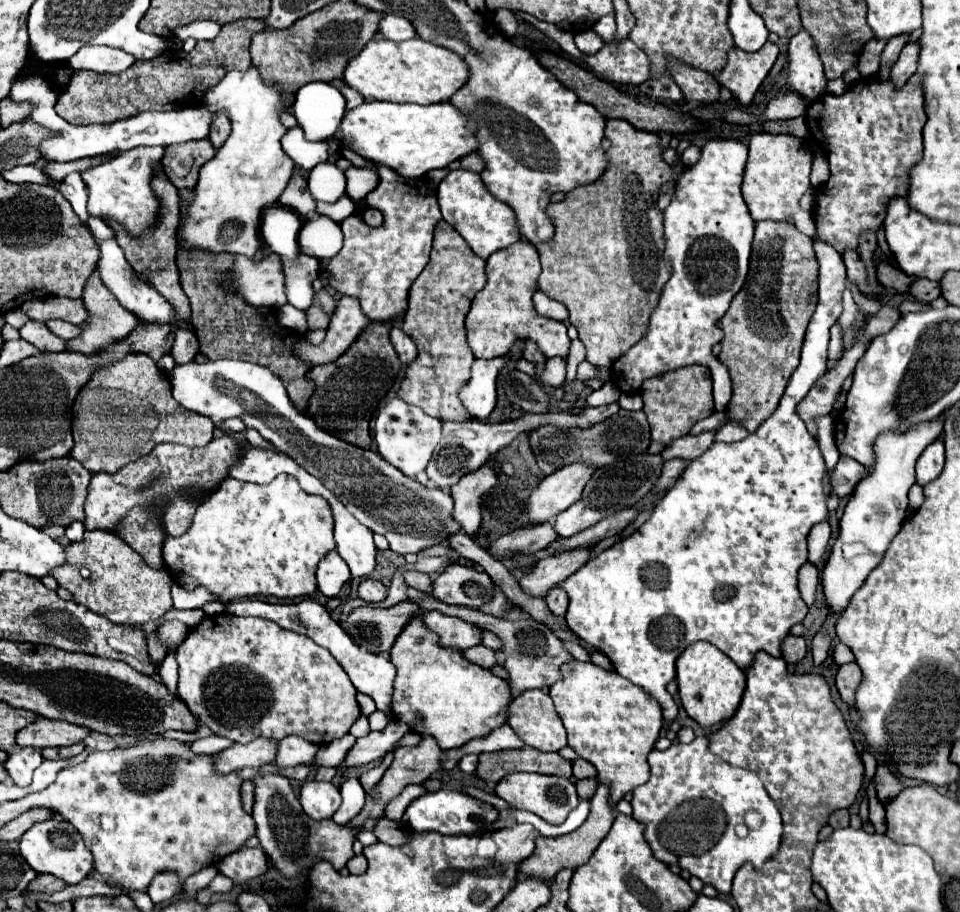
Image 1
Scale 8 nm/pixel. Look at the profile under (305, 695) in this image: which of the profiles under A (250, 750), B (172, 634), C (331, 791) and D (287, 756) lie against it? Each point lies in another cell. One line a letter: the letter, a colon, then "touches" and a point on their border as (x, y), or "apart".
A: touches (254, 739)
B: touches (182, 639)
C: apart
D: touches (301, 737)

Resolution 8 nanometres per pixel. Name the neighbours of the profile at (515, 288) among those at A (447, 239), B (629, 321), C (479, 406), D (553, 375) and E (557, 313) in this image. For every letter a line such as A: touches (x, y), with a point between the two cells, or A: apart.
A: touches (469, 310)
B: touches (540, 267)
C: touches (492, 357)
D: touches (557, 355)
E: touches (540, 313)

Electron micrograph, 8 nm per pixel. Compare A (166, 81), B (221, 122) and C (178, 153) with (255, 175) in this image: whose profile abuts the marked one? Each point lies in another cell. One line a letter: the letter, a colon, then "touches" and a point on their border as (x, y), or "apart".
A: touches (221, 80)
B: touches (230, 126)
C: touches (201, 168)

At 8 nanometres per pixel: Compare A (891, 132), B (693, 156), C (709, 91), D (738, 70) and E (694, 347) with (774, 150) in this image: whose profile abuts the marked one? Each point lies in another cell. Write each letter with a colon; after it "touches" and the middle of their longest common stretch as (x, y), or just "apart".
A: touches (814, 222)
B: apart
C: apart
D: apart
E: touches (741, 186)

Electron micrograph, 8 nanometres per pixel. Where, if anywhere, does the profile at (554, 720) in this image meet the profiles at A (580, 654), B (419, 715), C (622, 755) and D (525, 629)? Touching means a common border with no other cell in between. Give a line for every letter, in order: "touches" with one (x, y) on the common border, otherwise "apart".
A: apart
B: touches (508, 709)
C: touches (559, 717)
D: touches (527, 689)

